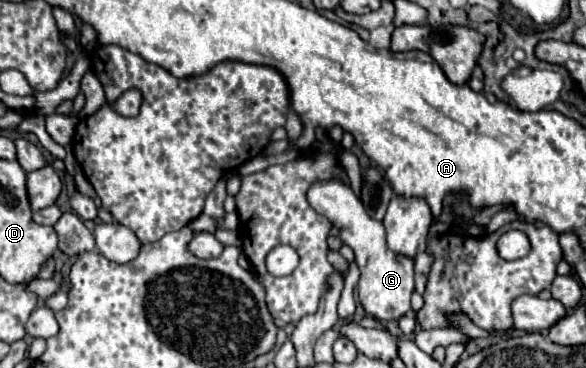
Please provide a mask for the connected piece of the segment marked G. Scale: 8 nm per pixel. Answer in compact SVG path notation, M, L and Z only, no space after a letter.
M318 182L308 190L310 206L328 216L328 220L340 228L340 236L344 244L348 244L360 268L358 282L358 300L366 314L374 316L380 322L390 322L402 318L410 310L410 296L414 292L414 260L406 256L394 254L386 244L386 232L382 222L368 218L362 202L354 196L354 192L340 182Z

